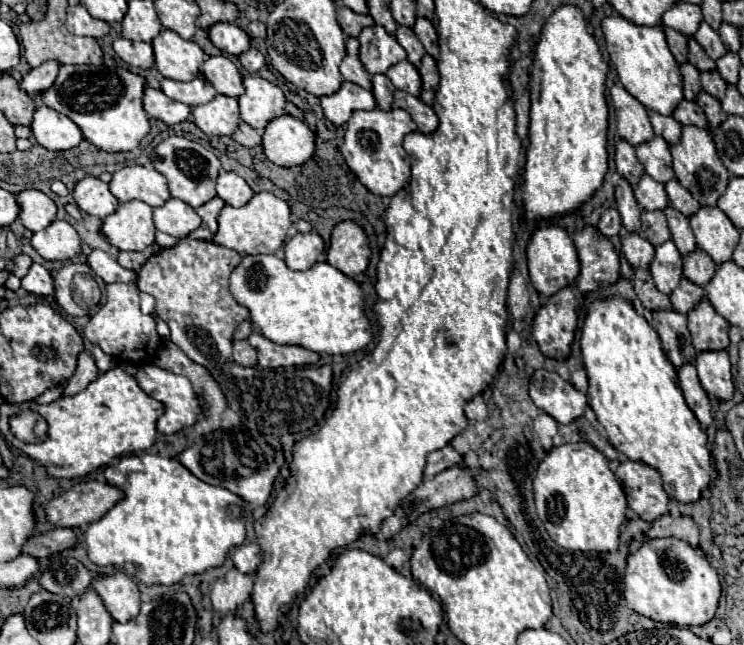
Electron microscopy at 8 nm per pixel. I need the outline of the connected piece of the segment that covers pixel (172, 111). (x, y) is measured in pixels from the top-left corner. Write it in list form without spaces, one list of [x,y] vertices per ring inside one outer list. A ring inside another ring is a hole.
[[[148,86],[144,88],[142,106],[144,106],[148,118],[162,120],[168,126],[184,122],[190,116],[190,106],[176,102],[176,100],[170,100],[166,94],[162,94],[162,90],[154,90]]]

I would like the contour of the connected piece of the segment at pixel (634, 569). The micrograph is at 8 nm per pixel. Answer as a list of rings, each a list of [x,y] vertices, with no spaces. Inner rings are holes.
[[[654,538],[646,540],[636,552],[628,554],[626,574],[624,574],[624,598],[628,606],[654,622],[676,624],[676,626],[700,626],[714,618],[720,600],[720,580],[716,570],[708,564],[704,554],[698,554],[686,540],[680,538]]]

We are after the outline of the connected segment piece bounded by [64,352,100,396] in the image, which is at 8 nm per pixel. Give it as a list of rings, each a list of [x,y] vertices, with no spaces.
[[[82,352],[78,356],[78,368],[76,368],[74,376],[64,382],[64,394],[72,396],[72,394],[82,392],[90,382],[94,382],[98,378],[98,374],[100,374],[100,370],[96,368],[94,358],[88,352]]]

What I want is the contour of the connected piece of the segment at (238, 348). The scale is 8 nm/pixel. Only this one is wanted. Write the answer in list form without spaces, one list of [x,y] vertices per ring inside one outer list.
[[[234,342],[234,362],[240,366],[256,366],[256,350],[246,342]]]

